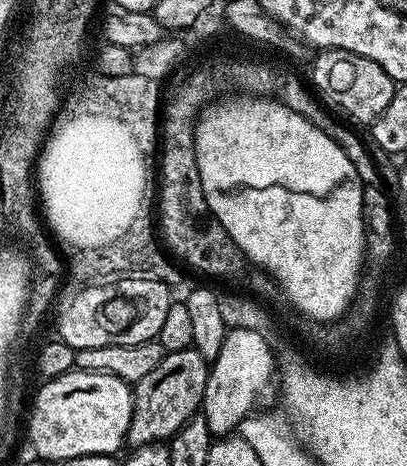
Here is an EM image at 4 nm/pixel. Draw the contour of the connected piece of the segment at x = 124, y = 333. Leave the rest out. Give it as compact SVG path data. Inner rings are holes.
M126 275L121 279L123 281L114 281L111 285L95 285L94 283L79 291L73 306L64 314L57 314L57 336L61 341L68 343L68 347L77 351L105 345L135 345L157 338L160 327L168 315L168 307L172 303L171 286L155 280L150 275Z

